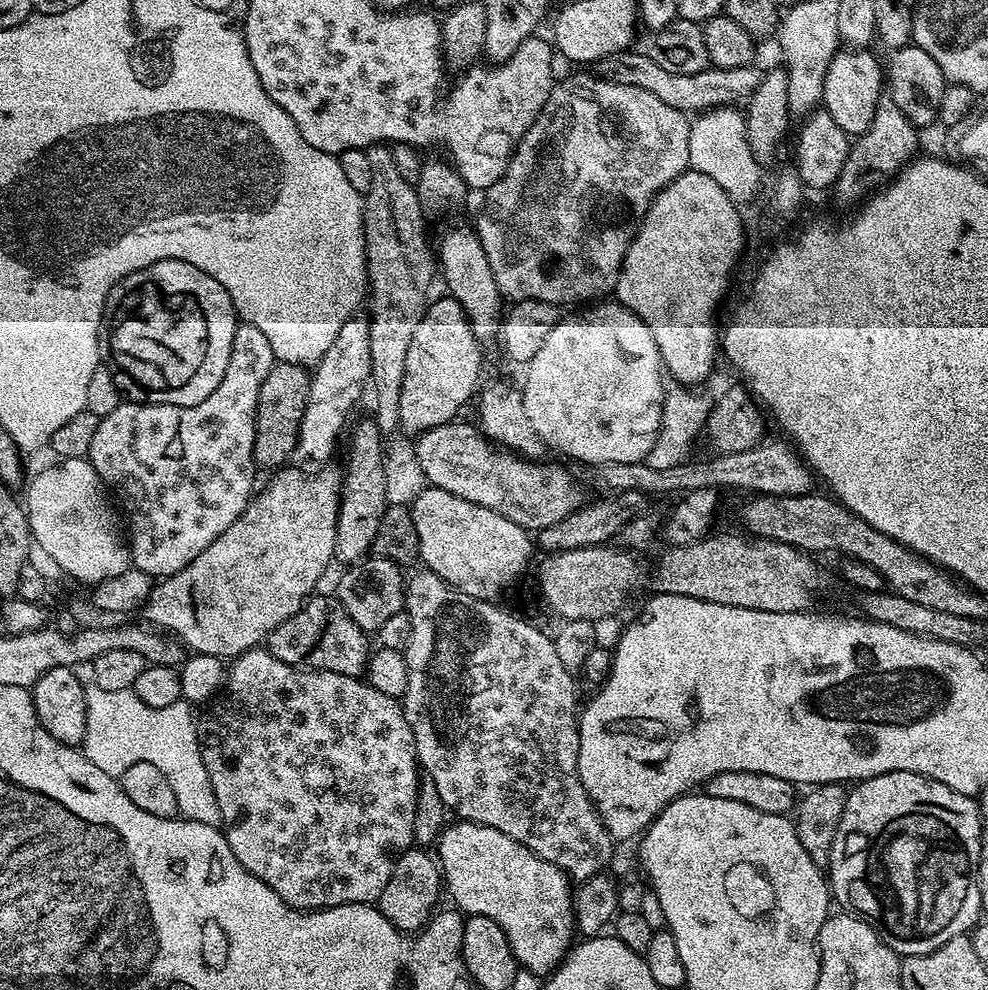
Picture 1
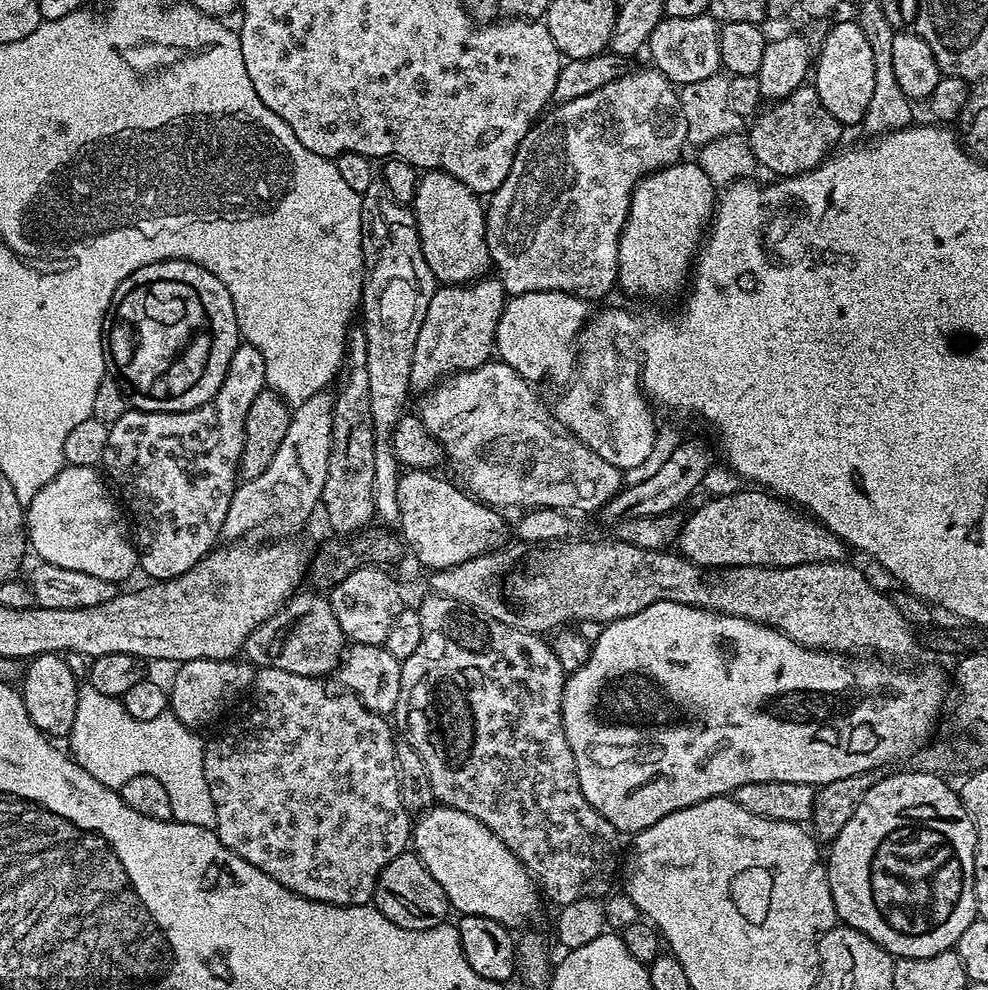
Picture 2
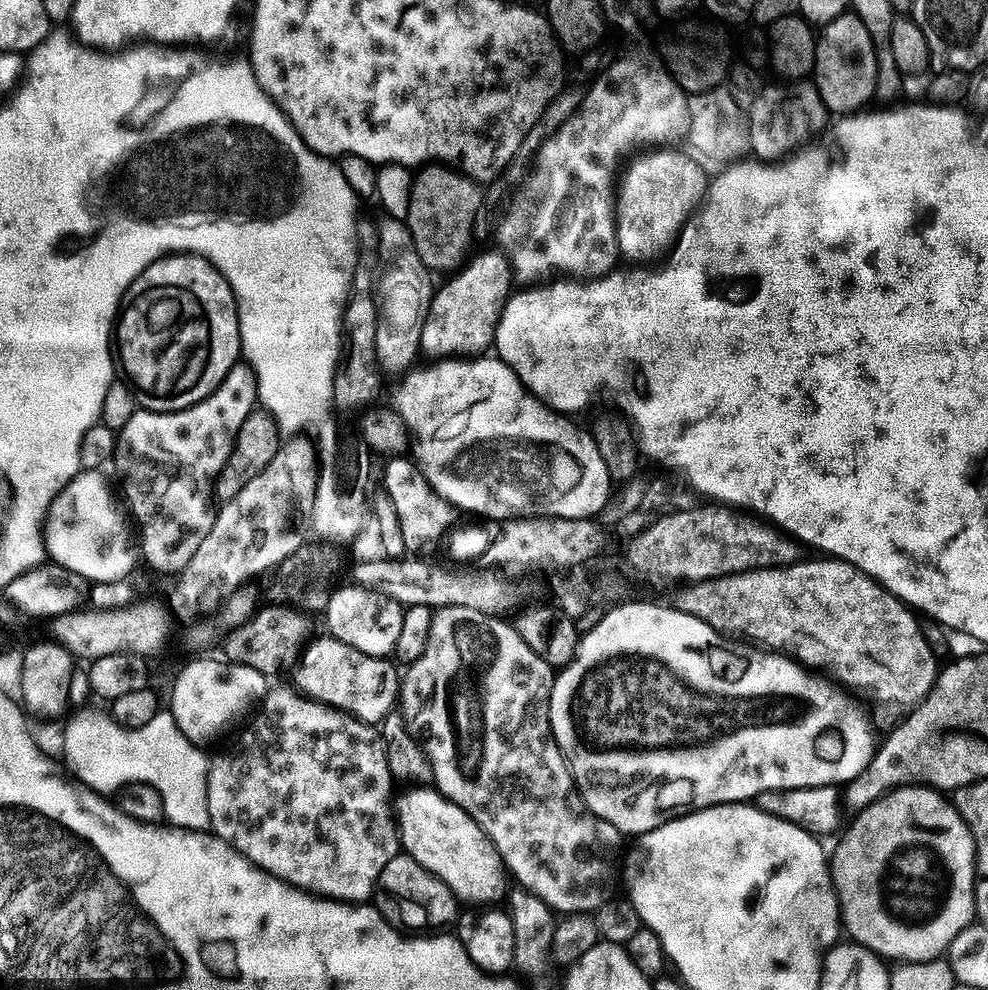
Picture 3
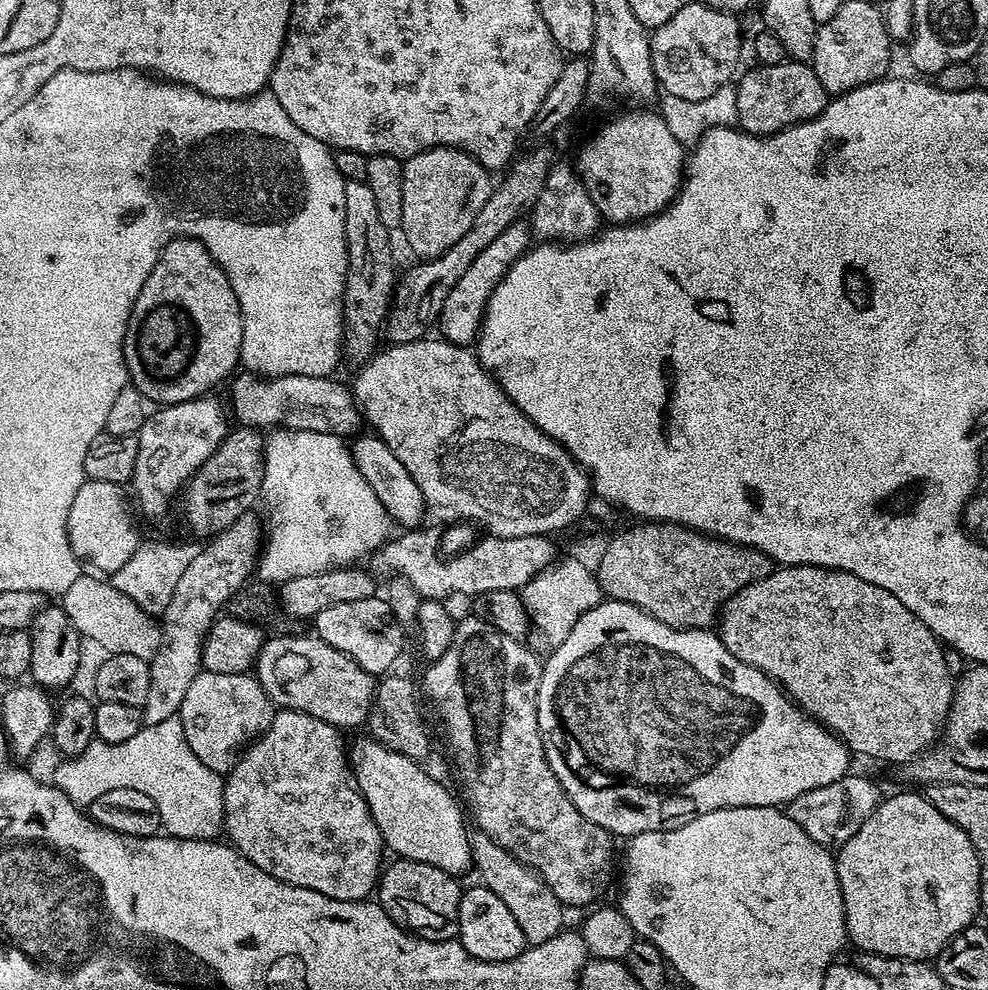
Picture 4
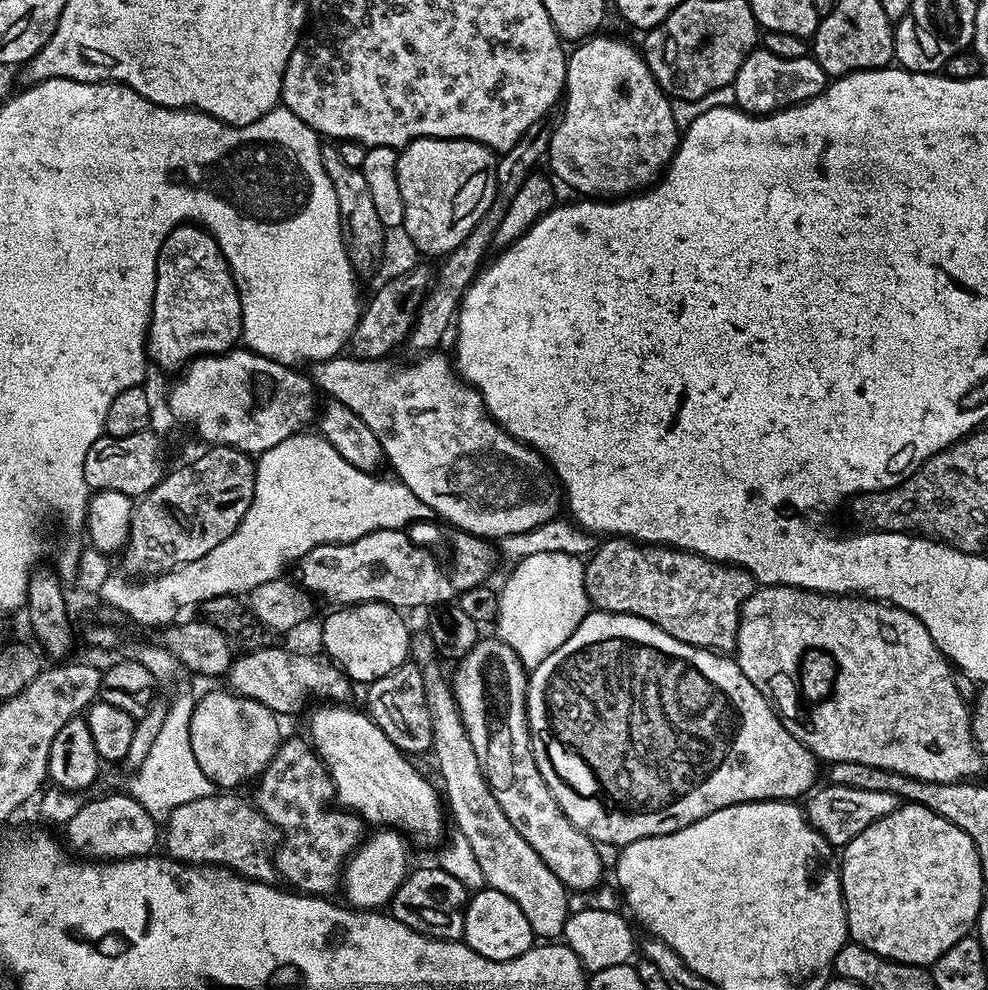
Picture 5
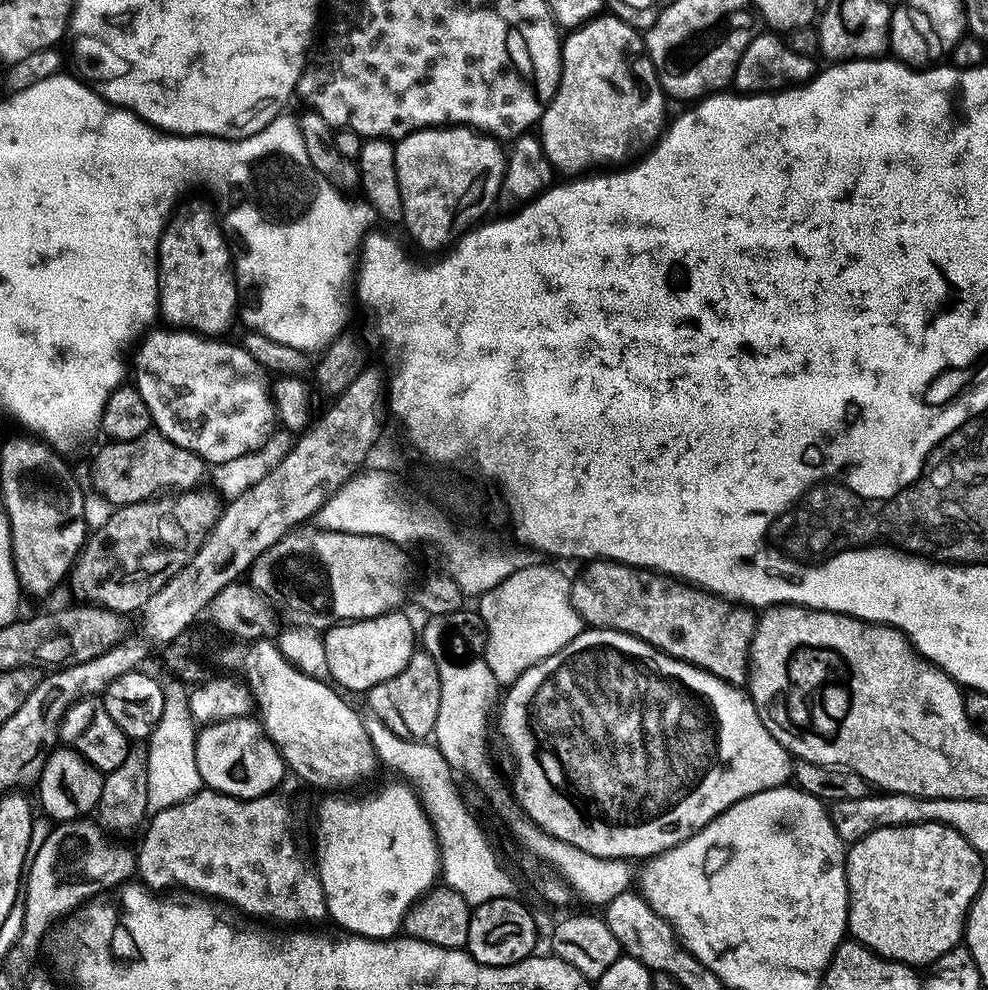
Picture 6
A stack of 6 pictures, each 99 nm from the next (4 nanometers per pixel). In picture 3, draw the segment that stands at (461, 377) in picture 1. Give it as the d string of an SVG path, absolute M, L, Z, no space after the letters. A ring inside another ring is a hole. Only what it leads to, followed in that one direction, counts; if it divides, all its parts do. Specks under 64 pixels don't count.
M495 251L473 255L433 293L421 332L420 352L424 356L479 357L493 347L500 315L514 288L512 263L503 251Z

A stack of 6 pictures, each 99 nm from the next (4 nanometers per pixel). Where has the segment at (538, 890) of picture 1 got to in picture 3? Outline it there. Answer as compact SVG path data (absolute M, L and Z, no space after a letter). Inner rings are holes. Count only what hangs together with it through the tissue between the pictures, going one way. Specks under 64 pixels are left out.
M412 786L409 792L395 797L394 815L400 830L401 849L430 874L434 874L468 906L492 906L505 899L510 888L504 862L490 838L454 802L450 802L432 786Z

